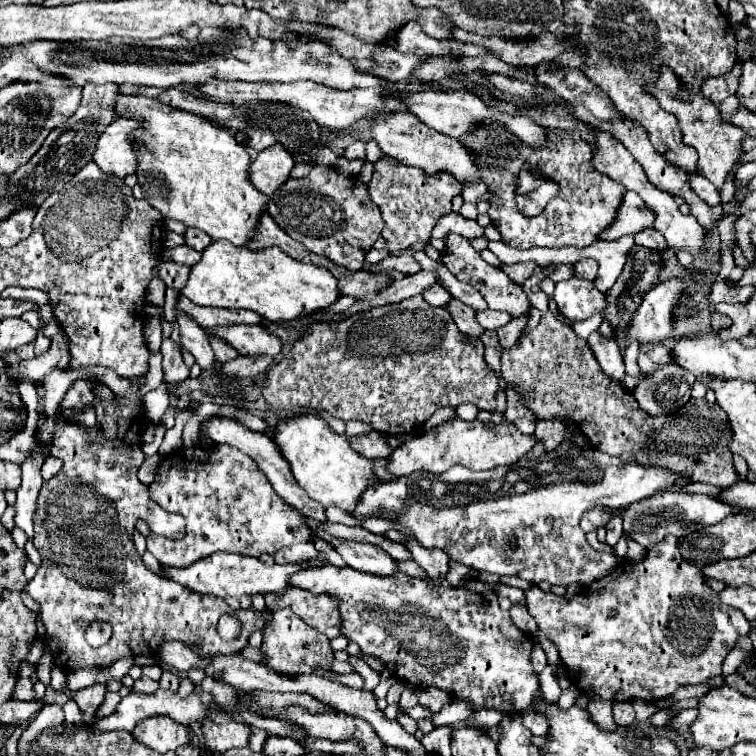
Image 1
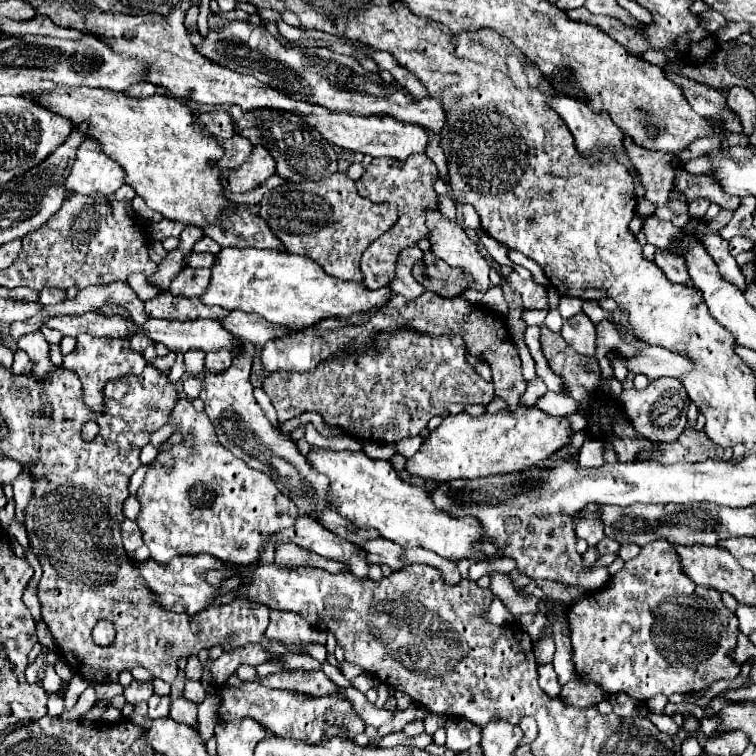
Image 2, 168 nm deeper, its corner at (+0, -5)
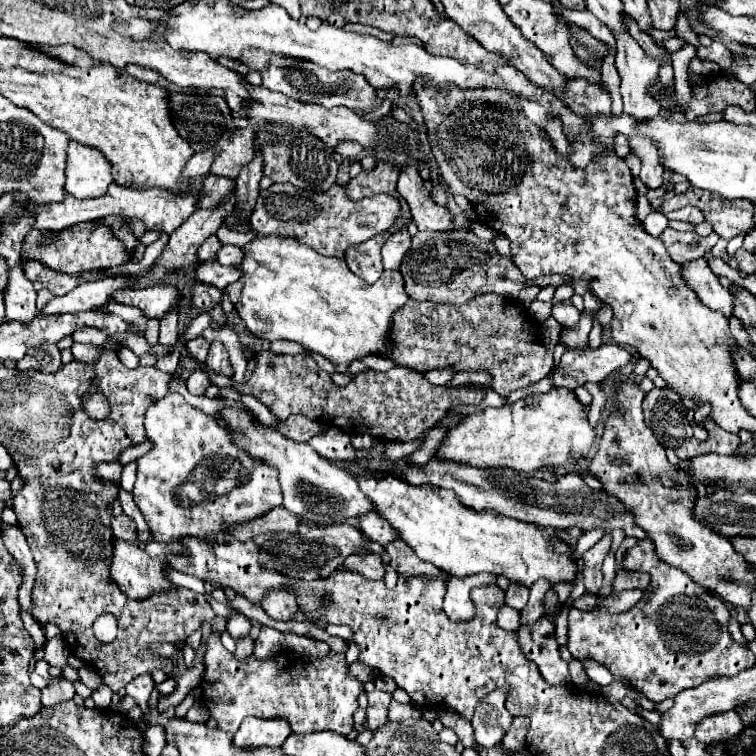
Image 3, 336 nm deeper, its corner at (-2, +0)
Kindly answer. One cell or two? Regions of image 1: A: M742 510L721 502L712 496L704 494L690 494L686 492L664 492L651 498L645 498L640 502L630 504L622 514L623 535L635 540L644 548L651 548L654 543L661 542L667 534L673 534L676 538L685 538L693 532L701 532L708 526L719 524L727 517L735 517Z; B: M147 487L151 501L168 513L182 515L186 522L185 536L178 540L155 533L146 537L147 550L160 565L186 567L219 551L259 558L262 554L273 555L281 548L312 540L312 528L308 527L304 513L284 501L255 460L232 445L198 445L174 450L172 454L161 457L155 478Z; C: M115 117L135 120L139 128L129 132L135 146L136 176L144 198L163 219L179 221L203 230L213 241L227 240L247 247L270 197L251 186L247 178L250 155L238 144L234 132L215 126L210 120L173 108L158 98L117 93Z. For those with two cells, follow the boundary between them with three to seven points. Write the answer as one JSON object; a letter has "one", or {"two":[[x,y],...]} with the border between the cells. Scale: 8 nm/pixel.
{"A":"one","B":"one","C":"one"}

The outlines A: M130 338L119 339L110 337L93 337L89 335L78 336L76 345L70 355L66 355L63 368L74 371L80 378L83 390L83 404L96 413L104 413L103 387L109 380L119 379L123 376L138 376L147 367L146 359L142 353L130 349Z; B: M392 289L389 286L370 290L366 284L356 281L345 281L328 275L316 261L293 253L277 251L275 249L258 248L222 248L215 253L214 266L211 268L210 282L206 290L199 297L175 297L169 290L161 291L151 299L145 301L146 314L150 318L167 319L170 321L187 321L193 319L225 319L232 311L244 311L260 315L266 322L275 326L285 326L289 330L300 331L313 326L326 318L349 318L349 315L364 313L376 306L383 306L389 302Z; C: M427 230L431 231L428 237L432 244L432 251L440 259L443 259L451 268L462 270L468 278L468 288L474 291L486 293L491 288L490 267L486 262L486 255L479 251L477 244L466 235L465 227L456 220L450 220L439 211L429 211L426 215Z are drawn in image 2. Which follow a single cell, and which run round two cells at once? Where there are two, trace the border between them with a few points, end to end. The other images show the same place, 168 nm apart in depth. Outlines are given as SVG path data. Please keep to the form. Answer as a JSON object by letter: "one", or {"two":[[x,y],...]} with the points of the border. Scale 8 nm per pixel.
{"A":"one","B":{"two":[[199,297],[203,304],[221,306],[229,311]]},"C":"one"}

